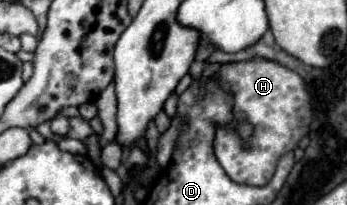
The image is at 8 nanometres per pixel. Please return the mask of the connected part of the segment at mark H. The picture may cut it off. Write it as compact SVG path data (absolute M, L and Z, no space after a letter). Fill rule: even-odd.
M253 58L247 62L221 64L211 80L233 98L233 120L225 126L215 126L213 148L217 162L237 184L265 186L273 178L279 158L295 150L299 140L309 132L313 104L303 78L275 60ZM243 120L253 126L247 140L239 136L239 126Z

